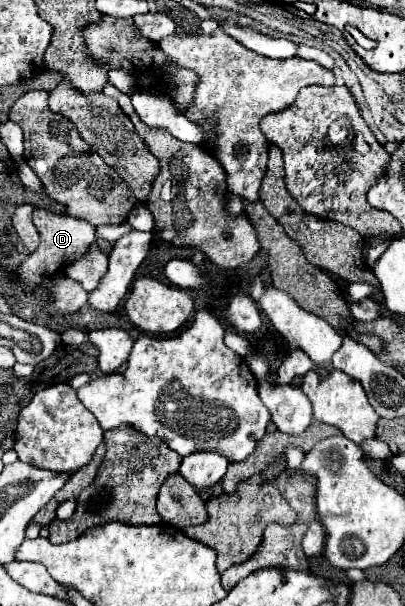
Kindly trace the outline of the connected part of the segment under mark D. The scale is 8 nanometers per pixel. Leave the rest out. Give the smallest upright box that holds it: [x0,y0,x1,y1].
[17,209,95,285]

